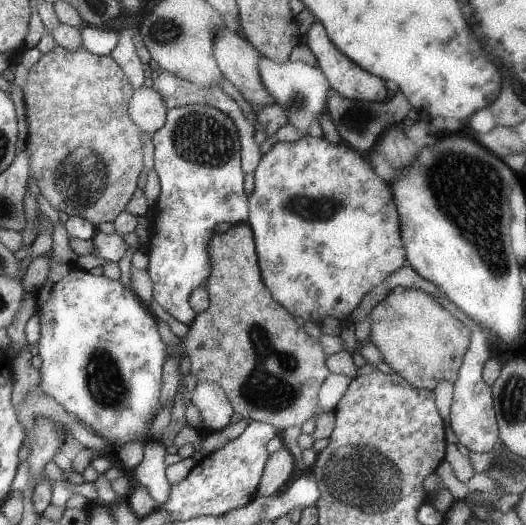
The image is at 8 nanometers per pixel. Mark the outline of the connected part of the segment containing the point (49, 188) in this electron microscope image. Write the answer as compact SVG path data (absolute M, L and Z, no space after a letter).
M56 46L54 50L41 59L30 70L28 83L24 87L24 102L26 103L26 122L28 126L28 148L31 152L31 176L38 180L42 194L50 201L56 210L63 210L70 217L81 216L98 226L102 223L114 222L120 212L126 208L126 204L132 200L132 194L136 192L136 180L144 166L144 152L142 152L142 140L140 140L140 127L129 115L129 104L132 102L135 92L129 77L124 69L110 55L95 55L86 49L78 49L70 52L62 46Z

